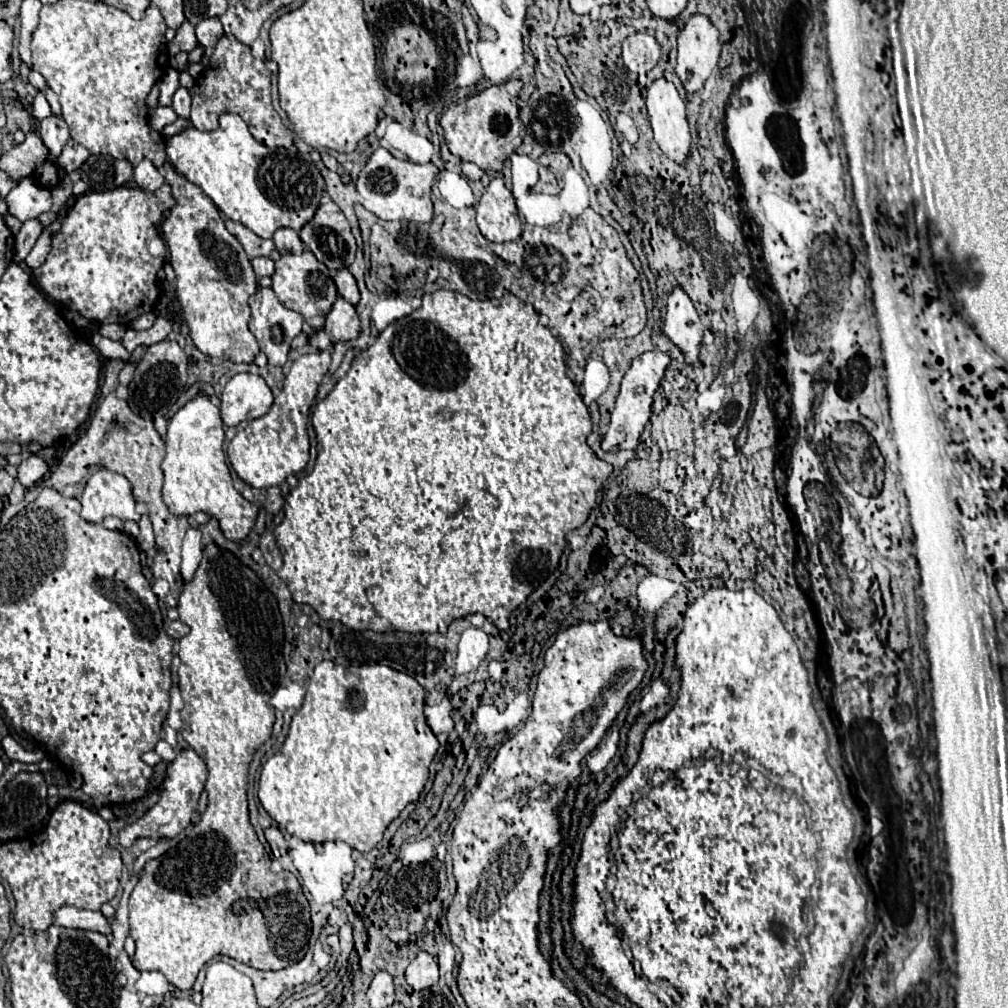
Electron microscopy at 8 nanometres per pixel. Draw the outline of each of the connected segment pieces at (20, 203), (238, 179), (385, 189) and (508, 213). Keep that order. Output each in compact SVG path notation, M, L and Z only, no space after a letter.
M29 175L15 183L5 201L11 215L15 215L19 221L27 221L51 209L51 191L39 185L33 175Z
M223 113L219 129L209 133L187 127L183 133L167 139L165 151L177 173L201 187L219 211L263 239L271 239L281 227L301 231L313 219L325 191L325 181L315 163L289 155L287 149L269 149L255 141L237 113Z
M379 147L369 157L367 165L363 167L359 179L357 179L357 193L359 201L365 209L375 213L381 219L387 221L417 221L425 223L433 217L433 203L431 203L431 187L437 177L439 169L433 163L417 165L411 161L403 161L393 157L387 149Z
M501 177L491 179L475 209L479 231L489 241L505 243L521 237L521 219L517 215L515 199Z

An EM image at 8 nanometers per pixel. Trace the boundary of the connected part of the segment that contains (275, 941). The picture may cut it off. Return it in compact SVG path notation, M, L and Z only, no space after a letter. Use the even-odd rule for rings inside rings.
M243 563L241 565L199 565L195 579L187 585L183 585L179 603L179 619L183 623L187 623L191 627L191 631L179 639L179 689L181 689L181 697L185 701L185 707L181 709L181 719L183 719L183 737L185 741L205 759L205 763L209 765L209 777L205 783L205 791L209 793L209 805L205 809L205 813L201 815L201 821L197 825L193 825L191 833L177 843L177 849L173 847L169 853L151 859L139 879L139 883L135 885L131 899L129 899L129 925L131 925L131 937L135 939L137 951L133 957L133 965L139 971L161 971L169 983L173 983L177 989L181 991L189 991L197 979L199 969L213 959L215 955L229 955L231 959L245 963L249 967L255 969L263 969L263 971L281 971L297 961L301 961L307 953L307 941L311 935L311 917L309 917L309 903L303 895L303 889L297 881L297 877L293 873L273 873L271 871L271 859L265 853L263 845L257 839L257 833L249 821L248 801L247 801L247 775L249 775L249 763L253 759L253 753L257 751L257 747L261 747L273 731L273 723L275 723L275 711L269 705L271 695L275 693L275 689L279 687L281 679L285 677L285 661L283 661L283 623L281 623L281 613L277 609L277 599L271 595L271 591L263 585L263 581ZM219 835L227 841L227 843L219 843Z

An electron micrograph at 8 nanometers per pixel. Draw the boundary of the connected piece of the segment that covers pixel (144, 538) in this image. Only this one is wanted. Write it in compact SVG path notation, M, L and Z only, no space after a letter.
M141 515L139 519L139 527L141 527L141 533L137 537L137 545L141 551L149 551L153 549L155 541L153 541L153 527L151 527L151 521L149 521L149 515Z

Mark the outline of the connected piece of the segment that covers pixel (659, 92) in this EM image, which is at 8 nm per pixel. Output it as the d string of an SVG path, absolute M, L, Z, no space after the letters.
M663 77L653 81L647 91L647 109L657 145L669 159L683 165L689 157L691 133L685 117L685 103L675 85Z

